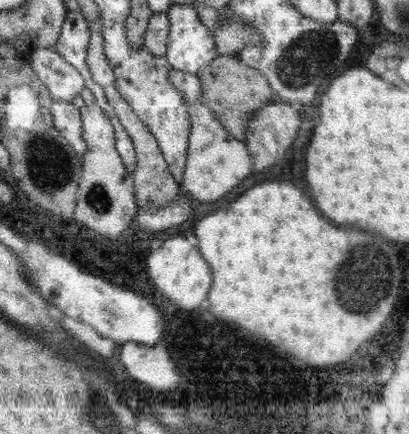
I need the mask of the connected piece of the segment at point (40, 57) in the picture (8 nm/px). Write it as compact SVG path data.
M41 48L28 54L37 78L41 79L51 92L55 102L70 102L77 93L85 89L85 76L79 69L67 62L57 50Z

